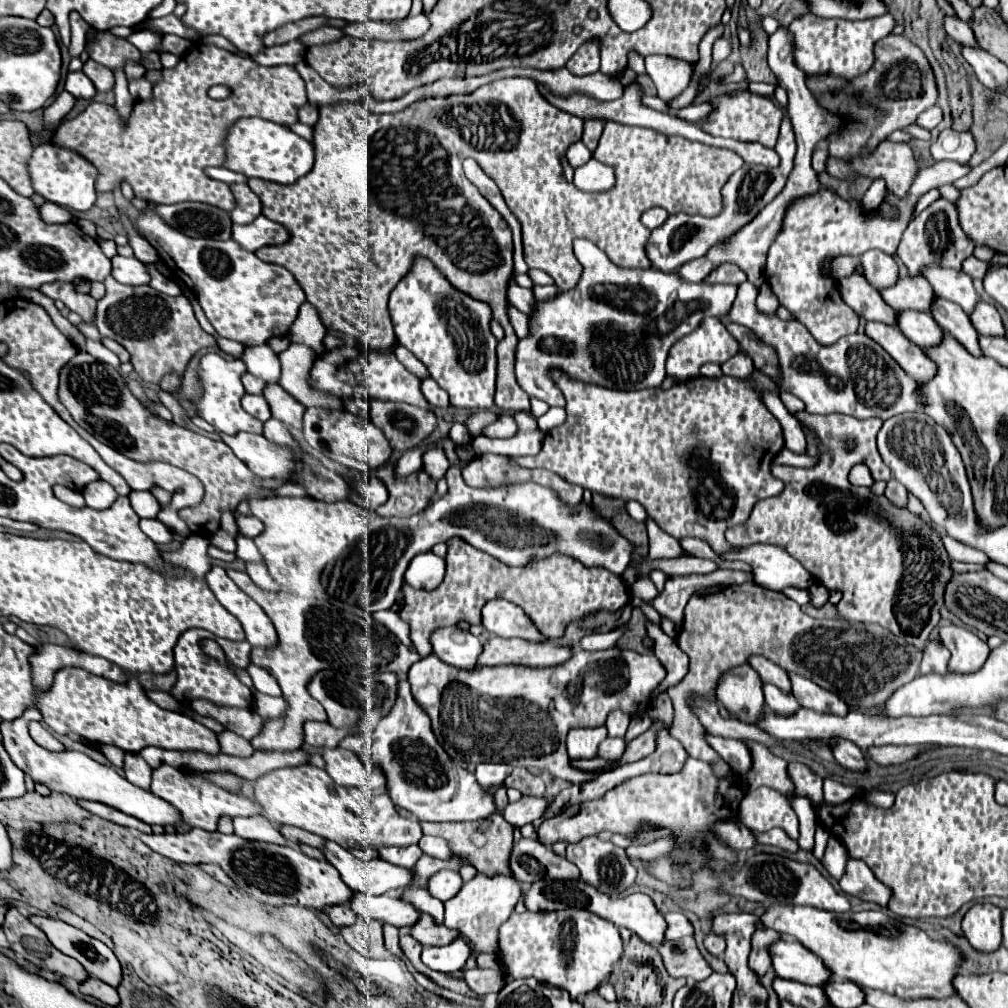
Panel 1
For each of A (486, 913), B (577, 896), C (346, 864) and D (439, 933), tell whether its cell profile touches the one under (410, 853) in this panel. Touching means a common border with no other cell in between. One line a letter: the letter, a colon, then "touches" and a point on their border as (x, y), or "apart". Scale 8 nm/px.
A: apart
B: apart
C: touches (393, 864)
D: apart

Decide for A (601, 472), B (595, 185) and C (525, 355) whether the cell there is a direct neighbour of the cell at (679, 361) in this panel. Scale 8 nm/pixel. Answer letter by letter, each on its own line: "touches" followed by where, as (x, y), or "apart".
A: touches (687, 380)
B: apart
C: touches (685, 336)

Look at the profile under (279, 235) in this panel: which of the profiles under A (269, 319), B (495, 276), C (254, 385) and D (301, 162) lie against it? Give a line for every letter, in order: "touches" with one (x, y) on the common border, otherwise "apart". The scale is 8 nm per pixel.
A: touches (242, 246)
B: touches (282, 226)
C: apart
D: apart

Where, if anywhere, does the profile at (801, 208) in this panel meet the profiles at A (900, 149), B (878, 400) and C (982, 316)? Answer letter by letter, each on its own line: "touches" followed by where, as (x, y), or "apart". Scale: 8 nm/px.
A: touches (909, 188)
B: touches (816, 339)
C: apart

